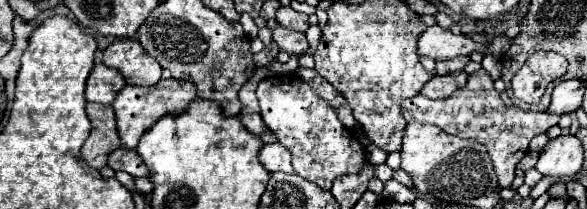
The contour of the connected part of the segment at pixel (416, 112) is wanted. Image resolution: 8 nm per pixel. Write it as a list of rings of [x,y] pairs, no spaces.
[[[484,69],[468,75],[468,85],[460,87],[444,101],[432,101],[432,99],[426,99],[424,95],[414,95],[410,99],[404,99],[400,109],[406,121],[428,121],[428,123],[438,125],[446,133],[484,143],[494,161],[498,181],[506,189],[512,187],[516,165],[528,153],[528,145],[532,137],[546,133],[550,127],[558,125],[560,121],[560,115],[554,115],[554,113],[546,113],[546,111],[532,113],[516,105],[504,105],[500,99],[500,93],[494,89],[494,79]]]

